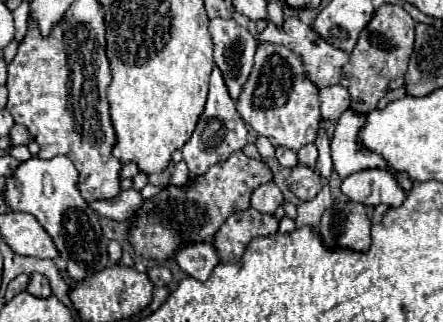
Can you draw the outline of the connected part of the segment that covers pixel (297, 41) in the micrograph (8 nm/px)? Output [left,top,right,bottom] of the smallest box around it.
[259,18,349,88]

